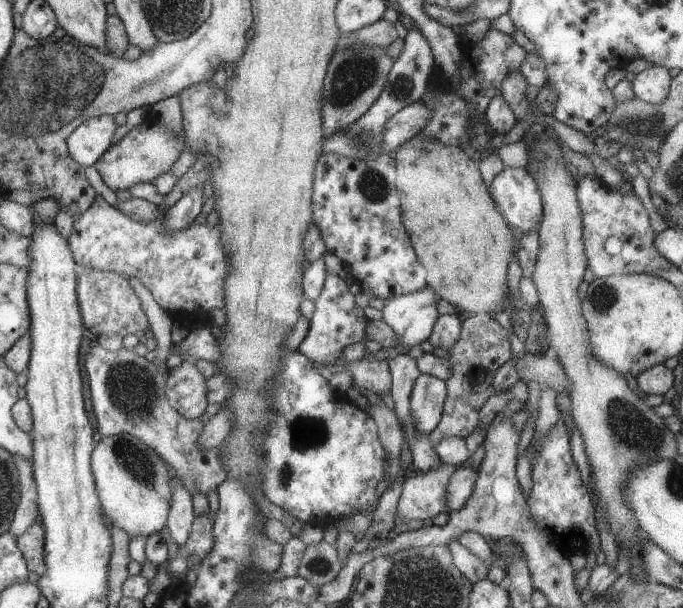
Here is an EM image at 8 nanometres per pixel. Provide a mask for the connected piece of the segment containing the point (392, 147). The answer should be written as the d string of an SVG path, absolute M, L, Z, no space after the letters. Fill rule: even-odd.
M418 101L391 116L383 132L383 152L392 155L403 142L422 133L430 115L431 110L422 101Z

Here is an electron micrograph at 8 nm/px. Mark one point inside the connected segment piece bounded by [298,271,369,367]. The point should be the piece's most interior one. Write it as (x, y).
(338, 321)

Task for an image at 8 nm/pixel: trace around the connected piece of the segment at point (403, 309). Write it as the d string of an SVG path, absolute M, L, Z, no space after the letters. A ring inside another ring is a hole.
M428 285L422 290L395 296L386 302L382 320L391 326L400 344L416 346L429 340L440 316L437 309L440 299L441 296Z

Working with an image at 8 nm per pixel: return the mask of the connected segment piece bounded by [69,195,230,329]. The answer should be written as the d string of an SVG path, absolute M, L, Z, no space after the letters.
M97 195L92 206L74 222L69 238L70 250L80 268L91 268L102 272L113 272L119 275L138 277L143 285L150 290L155 301L170 314L175 324L185 328L192 326L209 326L210 311L214 308L224 308L226 275L229 273L229 259L225 255L221 241L221 226L188 225L183 231L170 233L163 227L166 206L159 206L161 218L152 222L136 222L122 211L111 206L102 195Z

